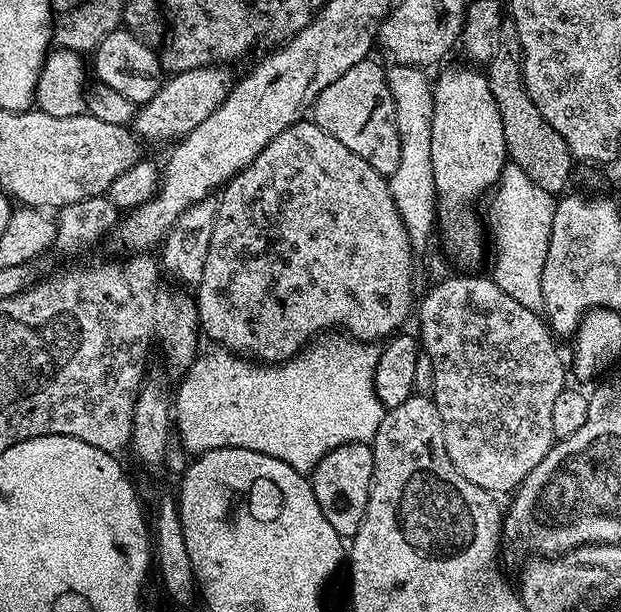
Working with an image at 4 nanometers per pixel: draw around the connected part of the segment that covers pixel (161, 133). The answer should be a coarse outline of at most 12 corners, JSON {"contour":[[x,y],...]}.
{"contour":[[224,65],[179,71],[136,112],[152,143],[189,135],[232,92]]}

